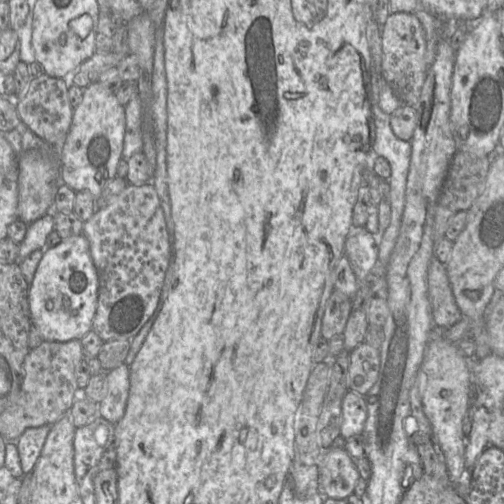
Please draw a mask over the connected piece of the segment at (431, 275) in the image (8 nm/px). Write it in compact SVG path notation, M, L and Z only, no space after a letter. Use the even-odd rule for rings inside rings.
M435 255L428 268L428 287L434 328L450 328L459 322L463 315L452 293L446 264L442 264Z

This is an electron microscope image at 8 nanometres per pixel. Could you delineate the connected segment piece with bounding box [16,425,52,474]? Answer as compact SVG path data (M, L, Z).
M52 425L28 428L18 438L16 444L24 474L33 472L51 428Z

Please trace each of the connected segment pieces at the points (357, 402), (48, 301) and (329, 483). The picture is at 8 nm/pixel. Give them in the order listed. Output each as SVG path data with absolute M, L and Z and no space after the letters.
M348 390L342 400L342 424L340 436L347 440L361 436L367 419L364 397Z
M84 234L63 239L43 254L29 286L31 325L37 328L44 341L81 340L92 330L99 284L99 275Z
M344 446L327 449L319 464L319 485L325 498L346 500L360 479L355 460Z

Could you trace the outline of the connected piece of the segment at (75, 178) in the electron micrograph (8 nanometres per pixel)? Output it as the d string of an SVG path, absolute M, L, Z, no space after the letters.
M100 82L92 83L84 88L83 99L74 109L72 124L64 142L58 149L60 184L66 184L75 192L88 191L95 199L98 199L104 185L117 176L118 164L123 159L125 130L125 107L119 103L116 94Z

